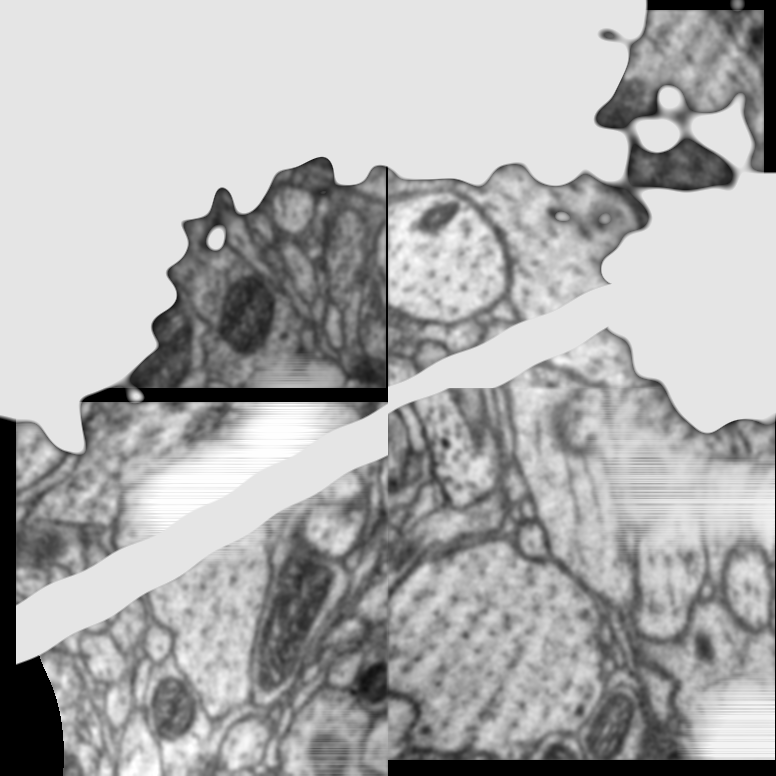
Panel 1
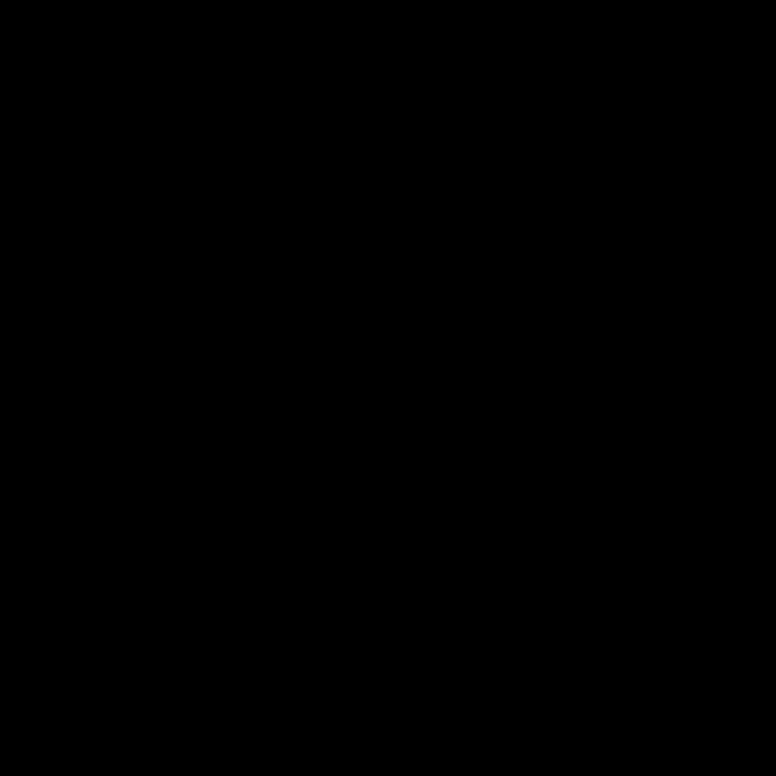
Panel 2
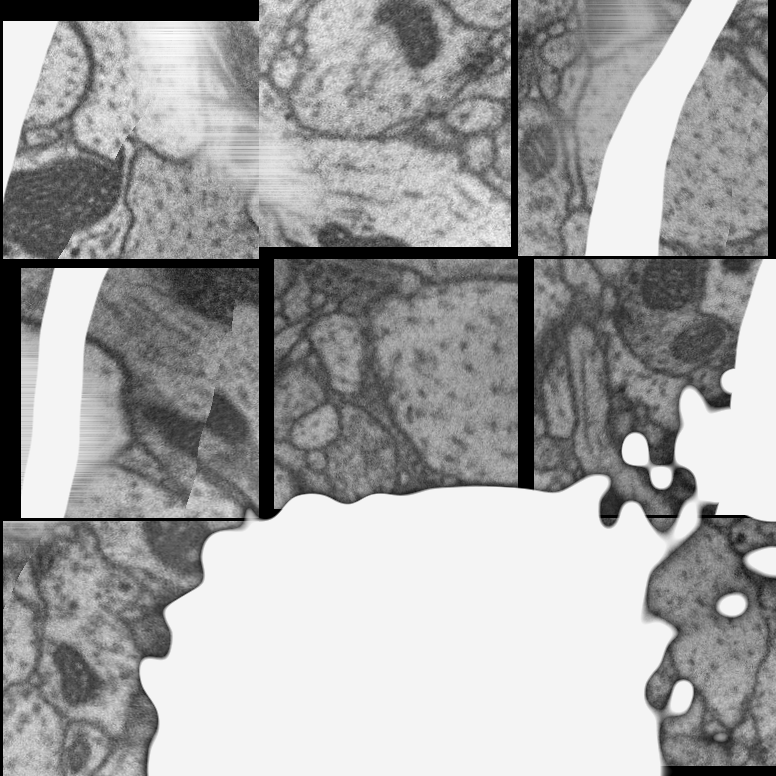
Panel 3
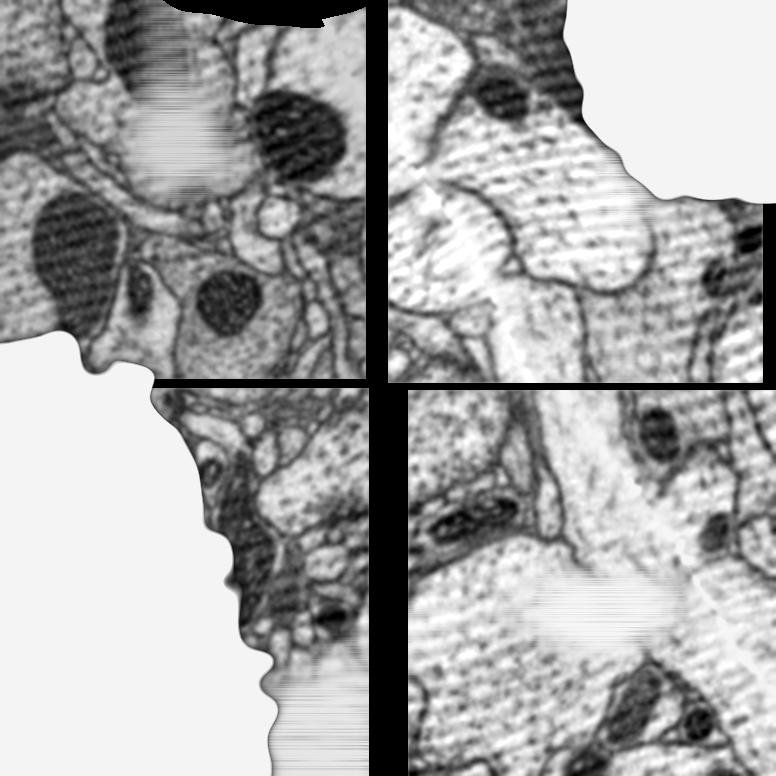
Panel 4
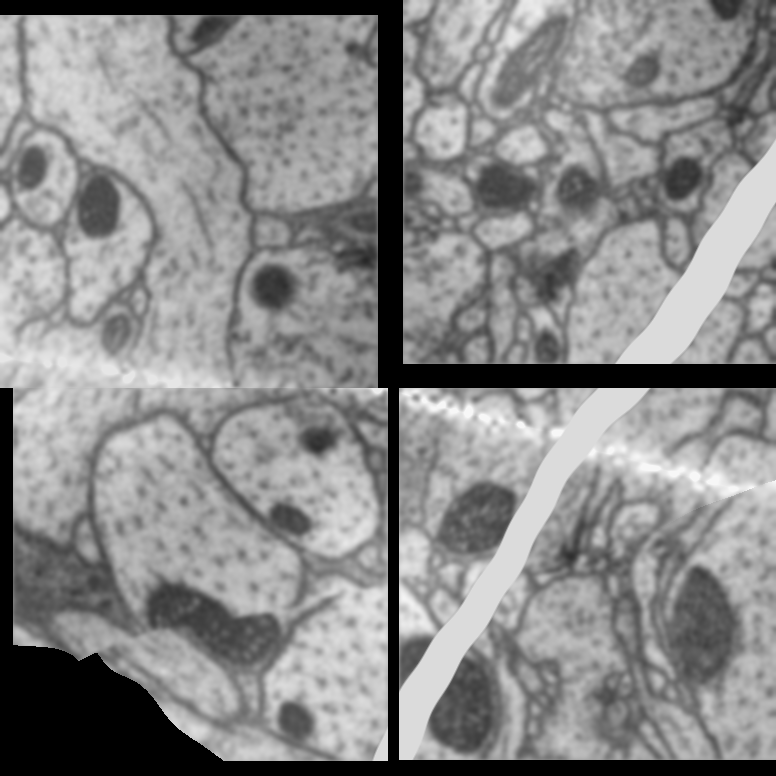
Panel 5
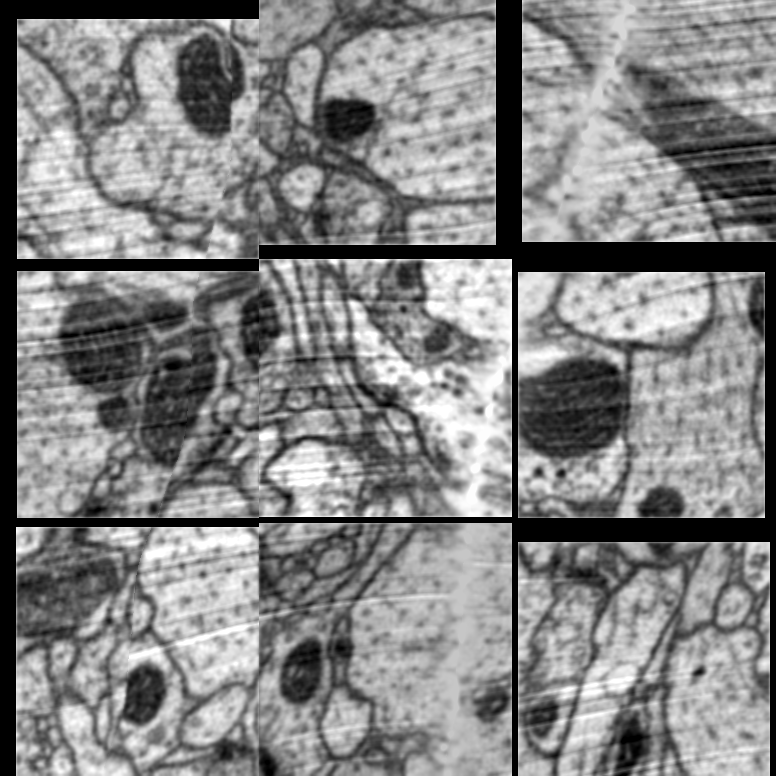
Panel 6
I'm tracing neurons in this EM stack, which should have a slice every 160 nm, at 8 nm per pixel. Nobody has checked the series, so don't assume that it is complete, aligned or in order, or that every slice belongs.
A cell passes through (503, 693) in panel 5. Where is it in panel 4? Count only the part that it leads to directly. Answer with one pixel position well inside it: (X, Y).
(261, 254)

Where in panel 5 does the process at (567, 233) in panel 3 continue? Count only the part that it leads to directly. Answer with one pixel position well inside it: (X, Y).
(441, 131)

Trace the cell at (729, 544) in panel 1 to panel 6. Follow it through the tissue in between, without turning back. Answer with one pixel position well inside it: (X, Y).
(708, 580)

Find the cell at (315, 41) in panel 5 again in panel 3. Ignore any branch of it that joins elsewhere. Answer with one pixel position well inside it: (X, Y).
(723, 168)

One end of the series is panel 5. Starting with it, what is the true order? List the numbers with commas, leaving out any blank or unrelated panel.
5, 4, 1, 6, 3

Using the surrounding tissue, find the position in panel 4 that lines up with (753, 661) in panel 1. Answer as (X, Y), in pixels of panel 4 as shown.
(769, 625)

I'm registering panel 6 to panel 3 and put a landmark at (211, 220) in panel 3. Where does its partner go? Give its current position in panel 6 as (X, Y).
(722, 465)

